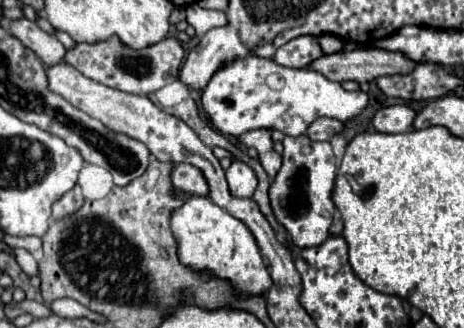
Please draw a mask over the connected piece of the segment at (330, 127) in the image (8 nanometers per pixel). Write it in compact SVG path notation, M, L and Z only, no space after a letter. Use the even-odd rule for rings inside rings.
M317 118L309 130L307 130L307 136L311 140L331 140L333 134L341 132L343 128L343 122L335 120L335 118Z

